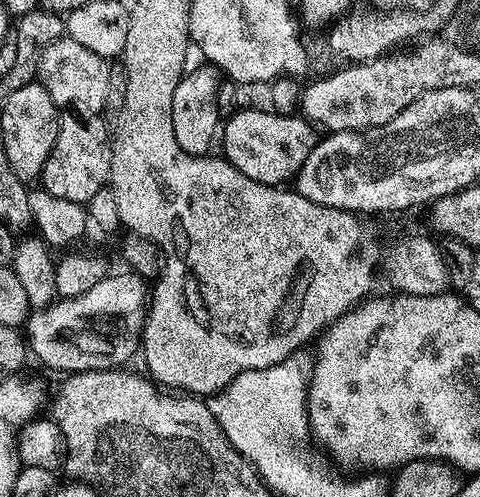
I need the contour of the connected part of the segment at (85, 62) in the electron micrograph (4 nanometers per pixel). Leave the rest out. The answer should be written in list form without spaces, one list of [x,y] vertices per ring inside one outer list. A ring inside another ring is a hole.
[[[61,38],[53,41],[39,62],[38,82],[53,97],[55,106],[60,109],[70,109],[84,117],[95,117],[103,111],[105,97],[109,93],[108,60],[102,59],[93,49],[85,49],[77,41]]]

